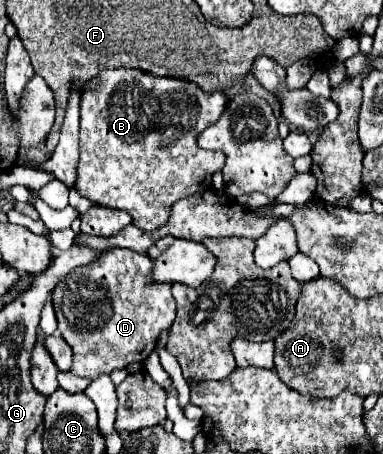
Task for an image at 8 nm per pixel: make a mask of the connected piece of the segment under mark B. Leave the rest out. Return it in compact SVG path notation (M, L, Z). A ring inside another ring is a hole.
M139 68L101 70L85 84L81 94L81 154L75 180L77 192L99 206L129 212L133 224L145 232L163 226L173 202L187 198L193 192L213 188L211 176L225 164L225 154L221 150L203 150L197 144L197 136L221 118L225 102L227 96L223 92L205 94L193 82L179 78L153 76L149 72L141 72Z

